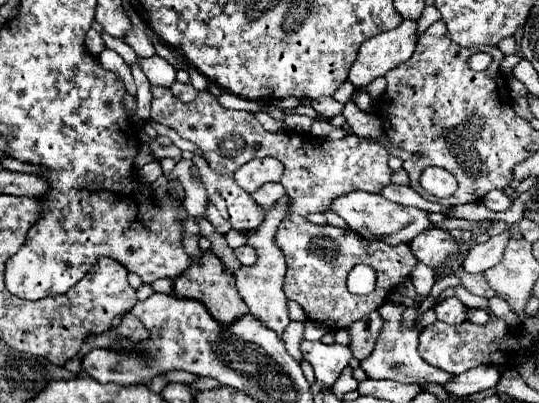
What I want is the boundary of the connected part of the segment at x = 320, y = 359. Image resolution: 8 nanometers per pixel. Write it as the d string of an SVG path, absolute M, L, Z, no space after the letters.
M303 342L301 344L303 356L311 362L315 370L317 382L325 386L333 386L341 370L349 364L353 358L353 352L349 346L343 344L323 344L323 342Z

